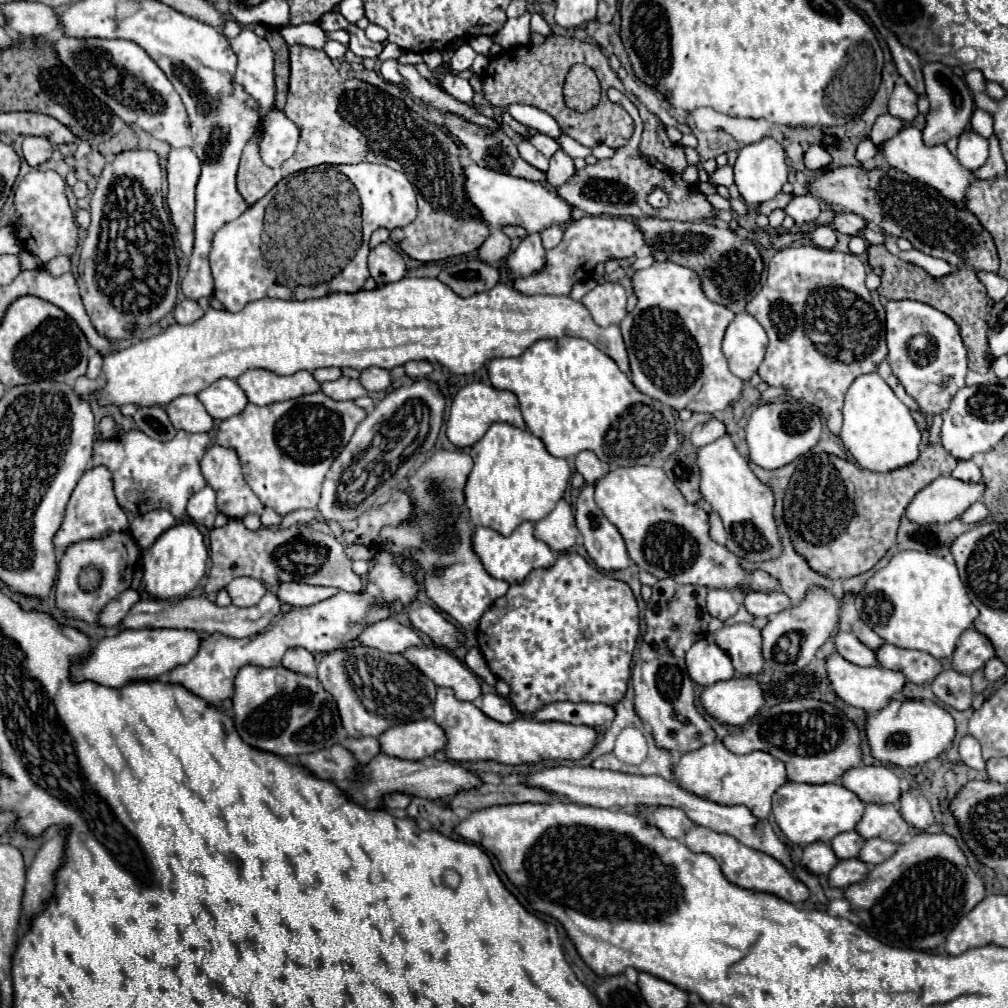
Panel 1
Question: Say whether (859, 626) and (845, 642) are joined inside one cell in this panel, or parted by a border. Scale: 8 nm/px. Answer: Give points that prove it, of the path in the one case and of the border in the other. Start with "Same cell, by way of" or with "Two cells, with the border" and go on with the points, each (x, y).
Two cells, with the border (851, 632), (854, 633), (854, 635), (856, 635), (856, 637), (862, 643), (864, 643), (866, 647), (876, 650)

